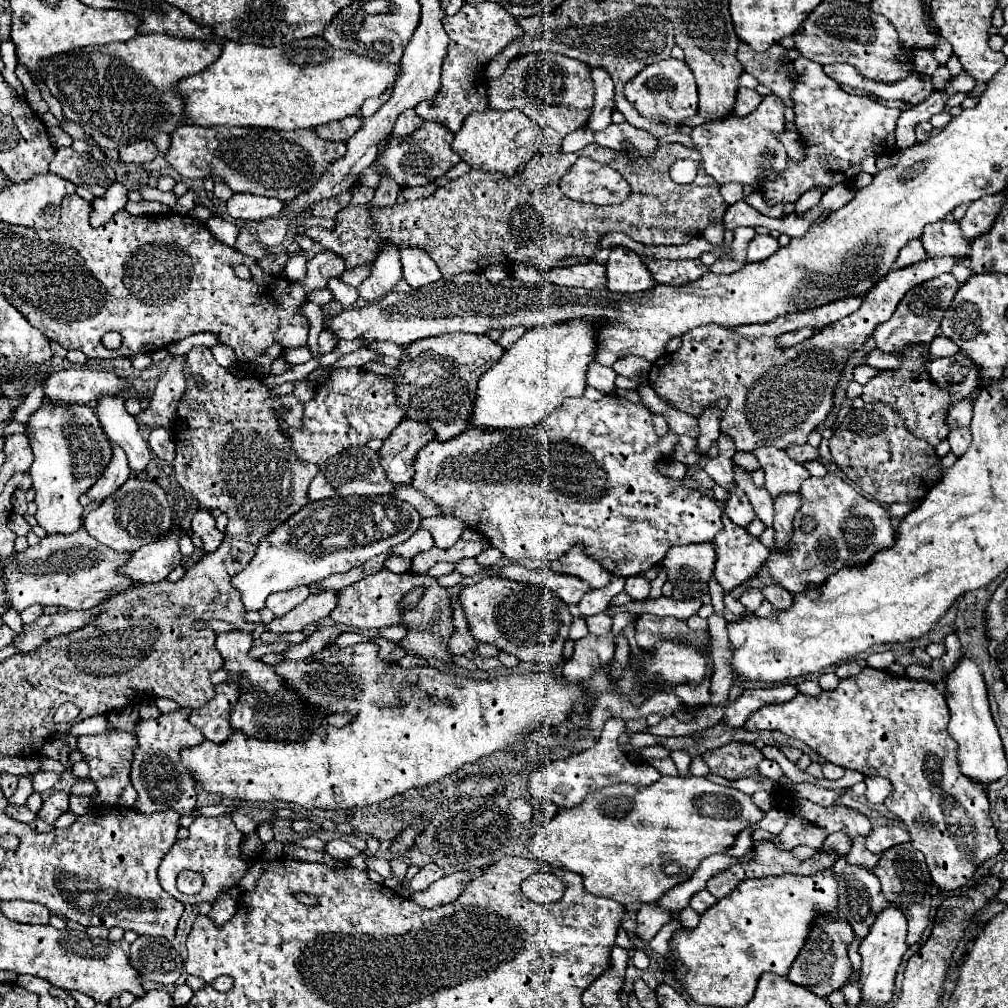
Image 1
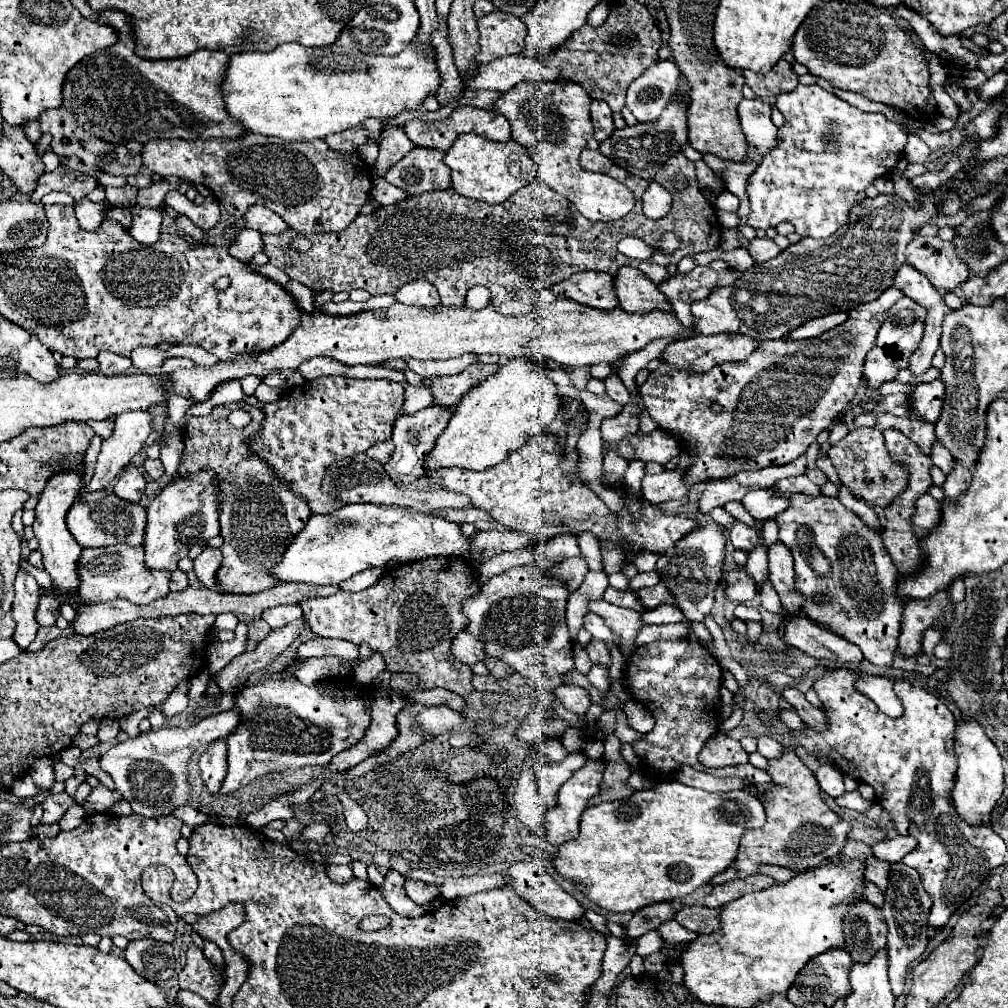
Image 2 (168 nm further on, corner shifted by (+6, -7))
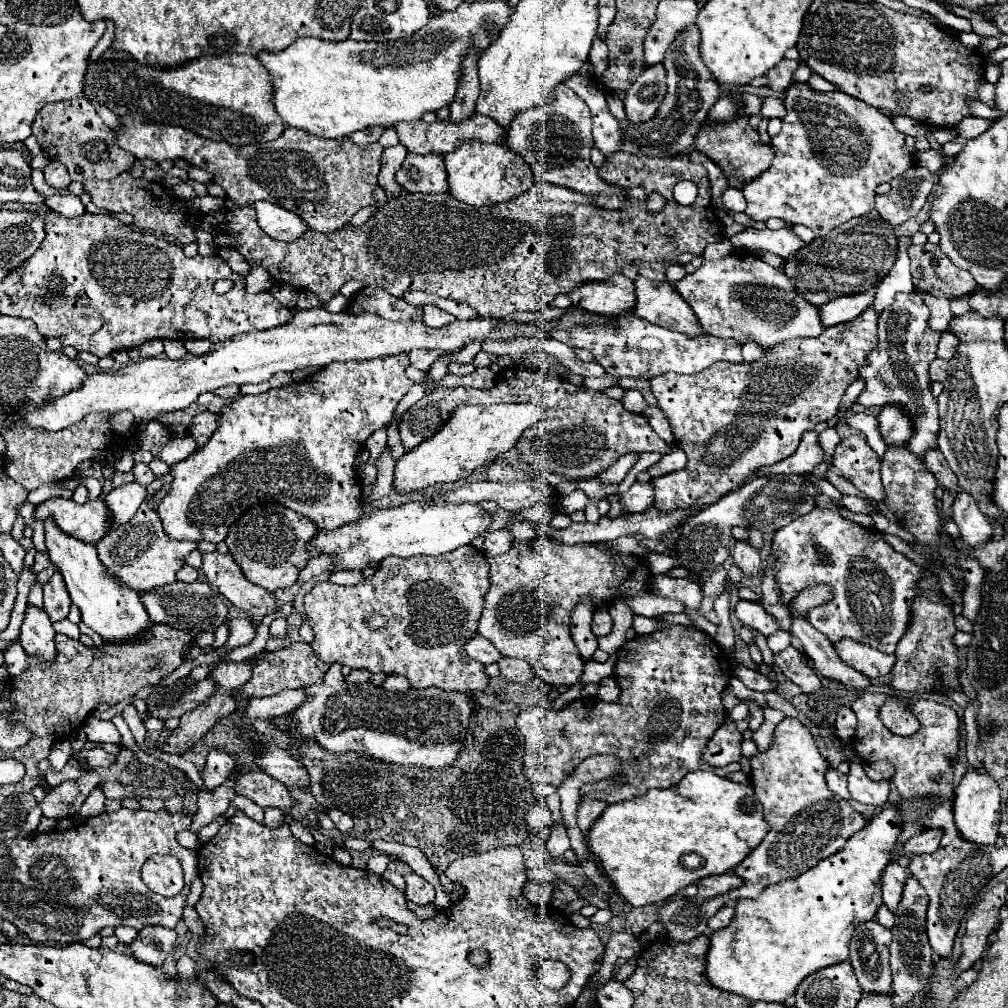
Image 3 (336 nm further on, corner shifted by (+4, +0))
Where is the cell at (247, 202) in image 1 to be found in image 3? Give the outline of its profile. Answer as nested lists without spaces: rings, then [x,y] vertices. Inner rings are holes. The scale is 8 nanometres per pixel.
[[[256,201],[254,209],[262,231],[266,231],[270,237],[278,241],[294,241],[308,229],[306,223],[296,213],[286,211],[274,203]]]

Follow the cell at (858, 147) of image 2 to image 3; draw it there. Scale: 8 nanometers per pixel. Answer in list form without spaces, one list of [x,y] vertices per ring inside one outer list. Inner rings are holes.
[[[792,83],[786,89],[784,105],[788,113],[782,119],[782,131],[772,137],[770,143],[774,151],[772,165],[742,187],[748,201],[746,215],[754,221],[768,221],[770,217],[778,217],[792,225],[806,225],[818,237],[826,237],[840,223],[872,211],[876,187],[884,181],[892,181],[908,167],[912,167],[912,157],[904,147],[904,135],[894,129],[890,117],[856,97],[850,97],[842,91],[814,91],[808,83]]]

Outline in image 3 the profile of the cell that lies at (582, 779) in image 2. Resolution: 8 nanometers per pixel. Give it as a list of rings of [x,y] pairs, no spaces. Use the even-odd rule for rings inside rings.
[[[554,823],[550,829],[552,829],[552,835],[548,839],[548,853],[552,857],[562,857],[570,849],[570,839],[566,835],[566,825],[564,823]]]

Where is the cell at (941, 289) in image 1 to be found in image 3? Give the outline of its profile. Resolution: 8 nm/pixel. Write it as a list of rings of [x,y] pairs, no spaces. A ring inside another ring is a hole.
[[[898,293],[894,303],[886,307],[878,317],[878,345],[866,357],[866,363],[858,369],[858,377],[864,381],[864,391],[858,397],[858,403],[864,407],[886,405],[898,401],[914,413],[914,435],[908,441],[910,449],[924,457],[924,451],[936,447],[938,435],[938,405],[930,393],[928,365],[936,359],[936,345],[940,333],[928,327],[930,311],[914,293]]]

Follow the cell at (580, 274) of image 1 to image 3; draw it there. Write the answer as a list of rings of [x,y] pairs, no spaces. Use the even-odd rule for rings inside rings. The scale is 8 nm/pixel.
[[[614,275],[608,281],[588,281],[568,293],[574,305],[590,313],[620,315],[634,307],[634,283],[628,277]]]

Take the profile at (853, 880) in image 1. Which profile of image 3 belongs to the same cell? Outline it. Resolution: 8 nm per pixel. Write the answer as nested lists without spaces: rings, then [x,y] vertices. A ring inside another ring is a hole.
[[[876,919],[858,923],[850,941],[850,963],[864,993],[892,993],[888,945],[892,931]]]

